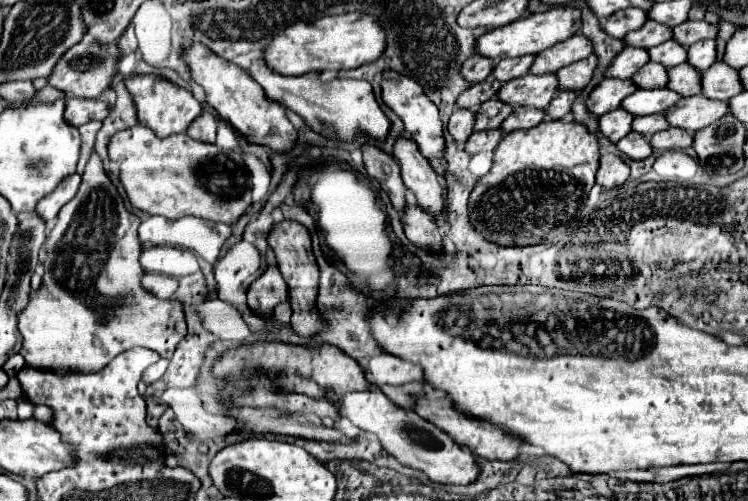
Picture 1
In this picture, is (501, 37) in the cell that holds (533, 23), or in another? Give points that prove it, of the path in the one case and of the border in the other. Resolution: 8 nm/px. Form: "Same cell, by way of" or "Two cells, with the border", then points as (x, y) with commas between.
Same cell, by way of (517, 37)

